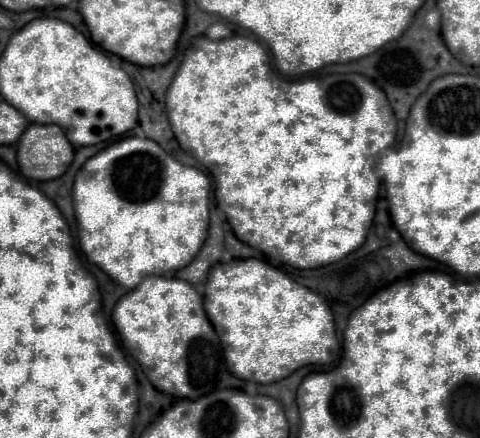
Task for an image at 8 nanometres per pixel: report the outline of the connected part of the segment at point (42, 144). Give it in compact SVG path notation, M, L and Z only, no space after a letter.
M29 124L19 138L17 162L31 180L59 178L73 160L73 146L55 124Z

